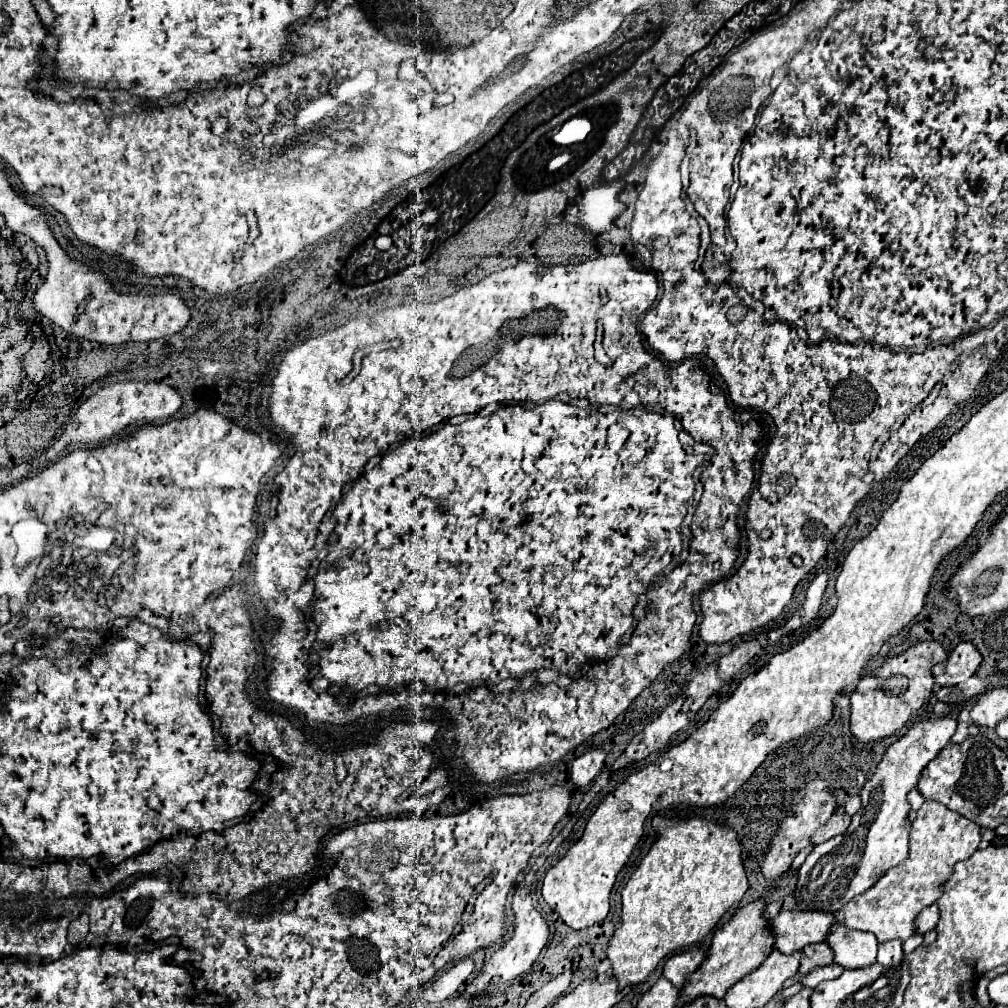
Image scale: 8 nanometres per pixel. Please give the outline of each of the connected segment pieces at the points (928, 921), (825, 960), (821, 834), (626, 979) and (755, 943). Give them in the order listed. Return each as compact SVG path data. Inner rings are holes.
M931 904L927 910L923 910L917 920L915 920L915 934L925 934L937 926L939 920L939 910L937 904Z
M827 942L821 944L811 944L811 948L803 950L803 964L801 964L801 974L811 972L817 966L829 966L835 960L835 952Z
M835 812L835 814L827 820L825 828L821 828L819 832L815 832L813 844L821 844L821 842L825 842L825 840L829 840L829 838L833 838L833 836L837 836L837 834L843 834L845 828L849 826L849 822L851 822L851 816L847 816L847 814L837 814L837 812Z
M653 818L653 826L659 832L657 842L651 846L647 856L641 860L639 868L631 874L627 886L623 888L623 916L621 924L609 940L605 958L611 962L611 970L619 982L619 988L641 984L657 964L673 954L683 952L691 944L701 942L721 920L721 916L737 902L741 902L747 890L747 876L741 862L741 846L737 834L729 828L721 828L713 822L691 818Z
M759 898L759 900L749 902L747 906L739 908L733 914L733 918L715 932L711 950L707 954L707 960L703 962L703 968L699 968L699 972L695 972L695 976L691 976L691 980L687 982L687 988L683 988L683 992L681 992L683 1002L689 1002L701 994L723 998L725 992L735 982L743 980L743 976L751 974L753 970L757 970L763 964L763 960L769 956L769 952L773 950L773 944L775 944L775 932L771 928L771 920L765 916L765 912L767 912L767 902L763 898Z

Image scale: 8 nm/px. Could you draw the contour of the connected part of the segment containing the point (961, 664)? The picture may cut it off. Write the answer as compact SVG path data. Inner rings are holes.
M961 642L951 654L949 660L933 668L935 682L939 686L957 686L977 672L981 666L981 652L971 642Z

